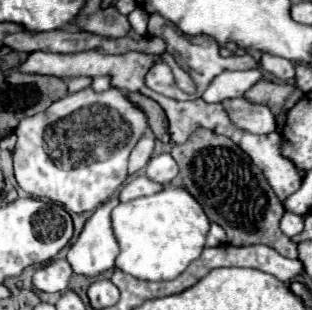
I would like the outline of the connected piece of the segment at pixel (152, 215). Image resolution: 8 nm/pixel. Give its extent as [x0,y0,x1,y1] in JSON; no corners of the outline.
[112,186,210,280]

